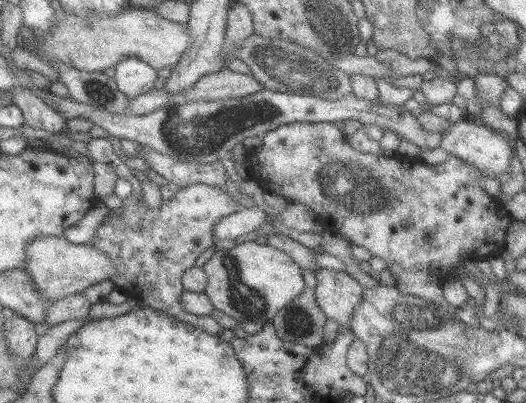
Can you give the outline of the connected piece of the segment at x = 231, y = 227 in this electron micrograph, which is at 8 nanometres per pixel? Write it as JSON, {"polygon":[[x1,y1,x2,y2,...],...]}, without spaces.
{"polygon":[[258,207,230,213,230,215,222,217,215,226,213,232,214,242,219,239,234,240,236,237,244,235,244,233,259,231,269,220,268,215,260,211]]}

